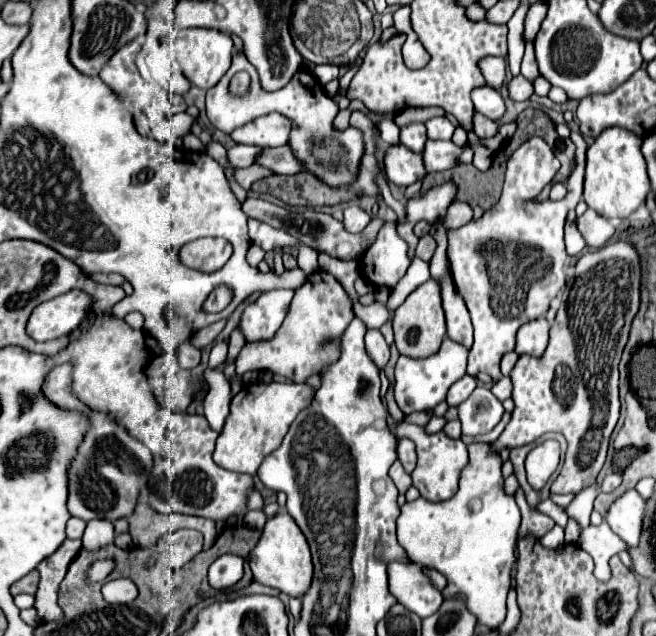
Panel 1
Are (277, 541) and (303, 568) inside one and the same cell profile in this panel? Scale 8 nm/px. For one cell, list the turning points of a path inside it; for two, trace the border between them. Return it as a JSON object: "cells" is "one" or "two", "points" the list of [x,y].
{"cells":"one","points":[[287,560]]}

